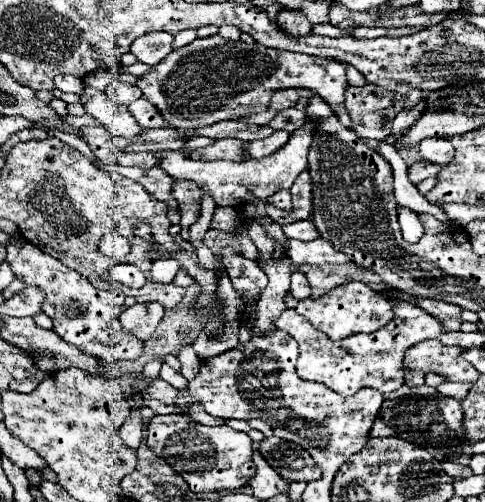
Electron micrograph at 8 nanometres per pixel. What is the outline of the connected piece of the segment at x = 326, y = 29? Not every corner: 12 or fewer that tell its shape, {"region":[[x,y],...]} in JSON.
{"region":[[318,24],[320,36],[350,36],[354,28],[342,30],[332,24]]}

